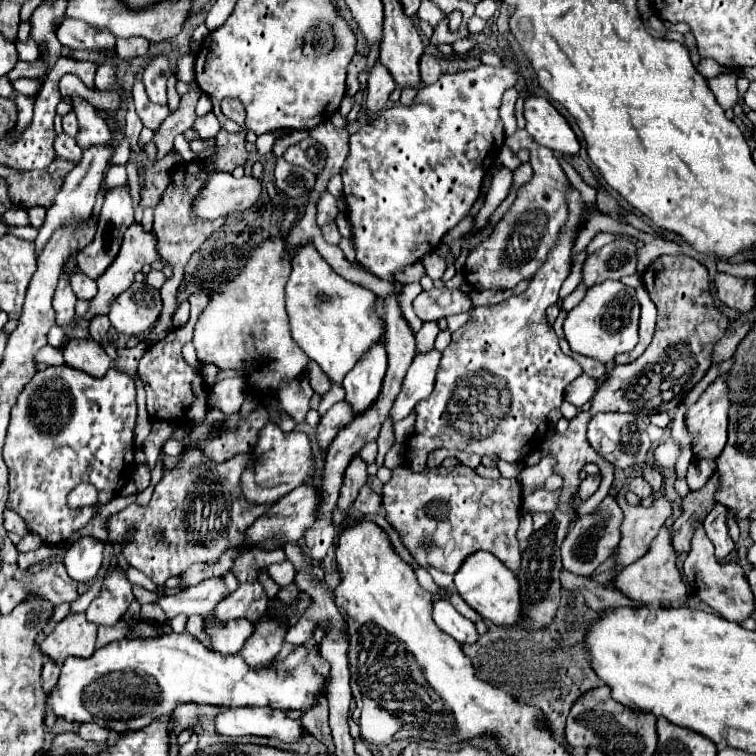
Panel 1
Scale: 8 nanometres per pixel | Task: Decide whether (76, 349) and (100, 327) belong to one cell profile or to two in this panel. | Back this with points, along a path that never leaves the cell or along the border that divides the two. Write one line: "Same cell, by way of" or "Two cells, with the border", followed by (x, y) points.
Two cells, with the border (90, 339), (93, 339), (95, 340), (95, 342), (98, 342), (107, 351), (107, 354), (112, 358), (113, 362)

